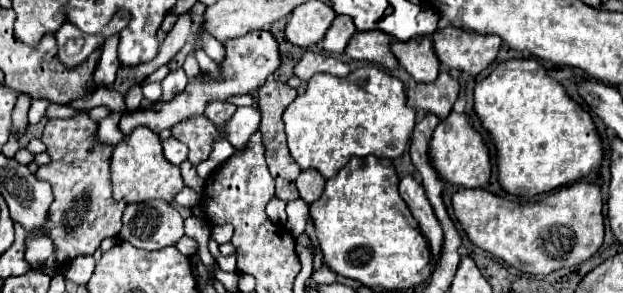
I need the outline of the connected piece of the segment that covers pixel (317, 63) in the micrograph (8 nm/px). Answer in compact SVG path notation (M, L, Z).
M306 51L302 55L302 59L296 63L294 67L294 75L302 81L308 81L314 73L330 73L336 77L346 77L350 73L348 65L334 59L334 57L326 57L322 53L314 53L314 51Z

